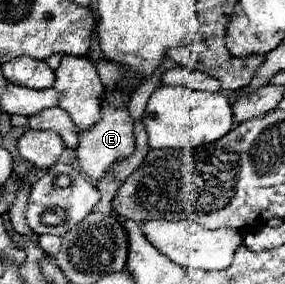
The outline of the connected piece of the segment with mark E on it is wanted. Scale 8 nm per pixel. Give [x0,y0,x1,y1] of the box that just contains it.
[76,107,134,181]

